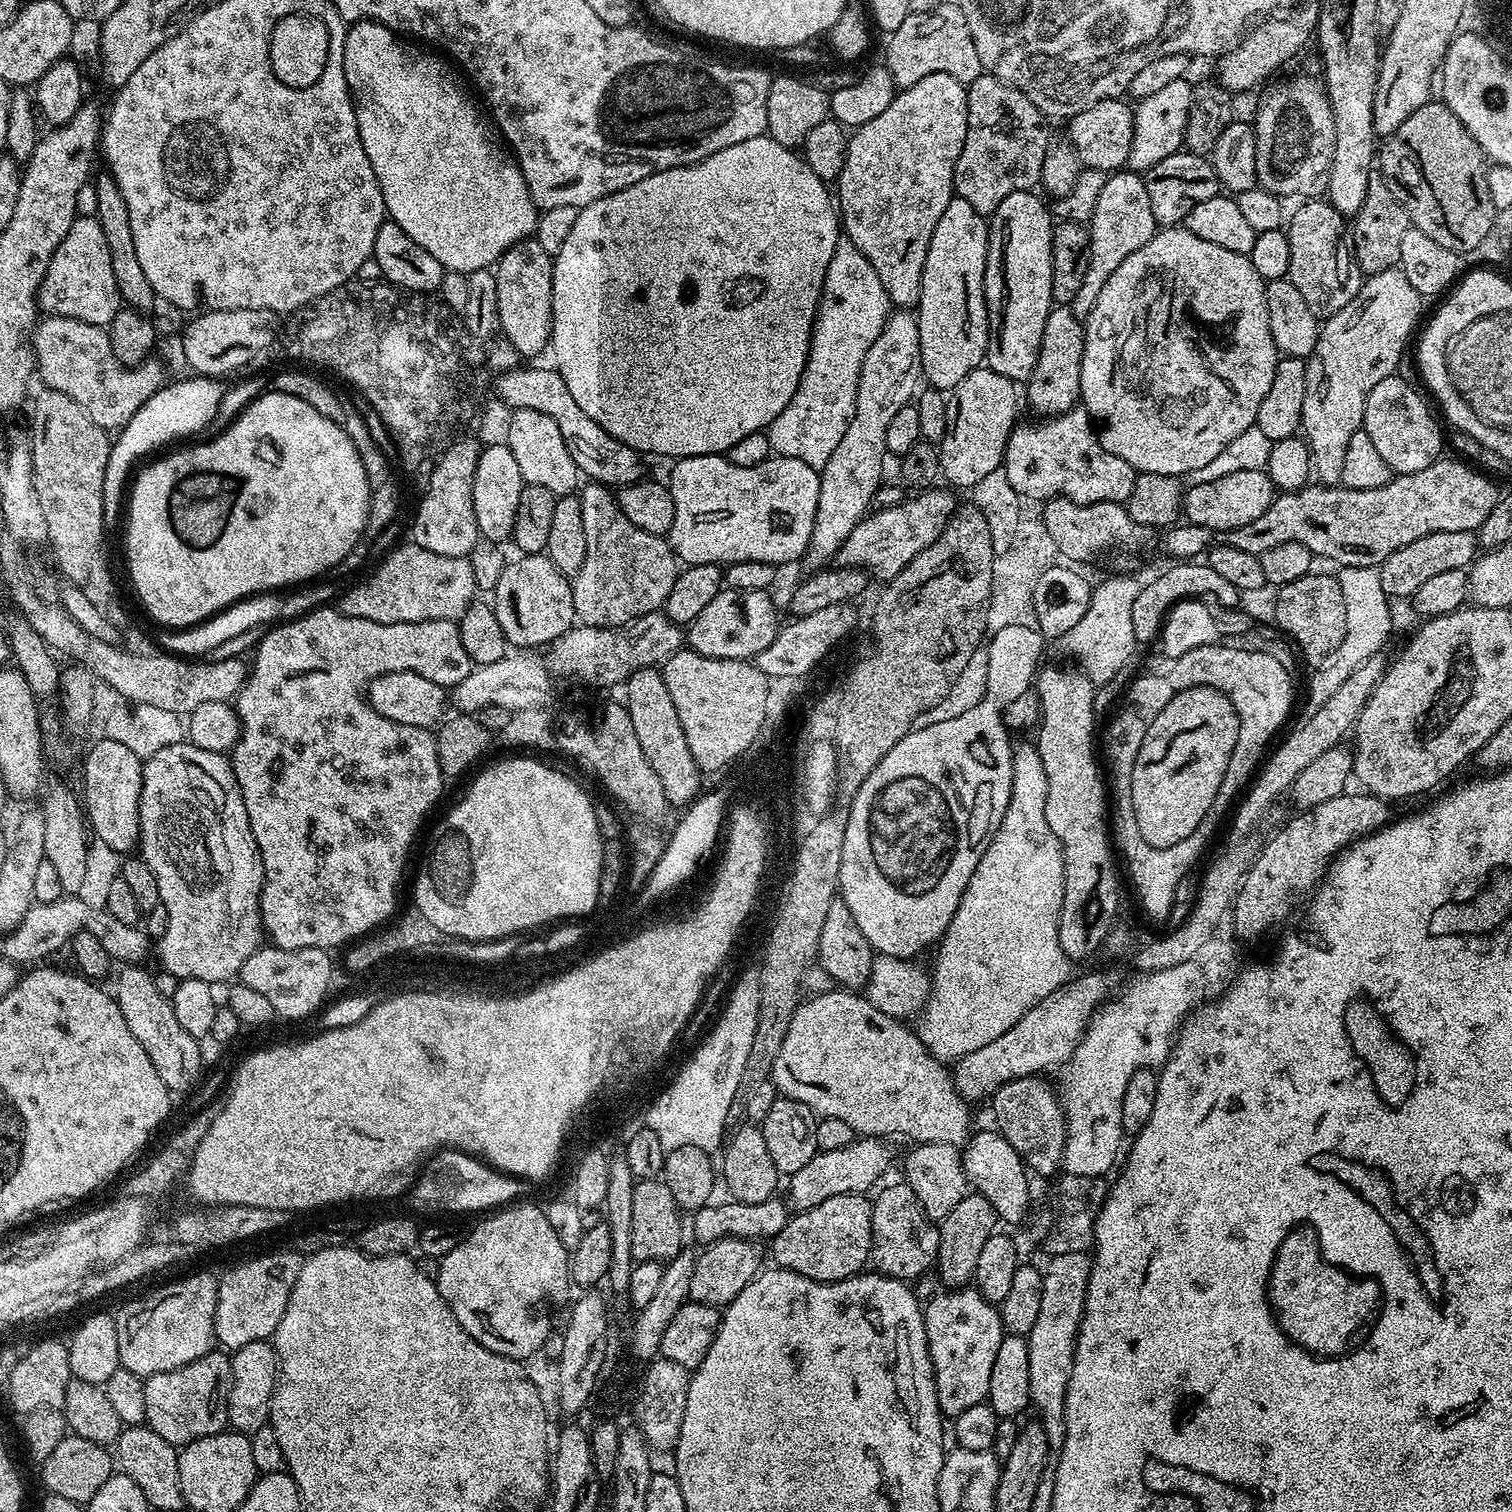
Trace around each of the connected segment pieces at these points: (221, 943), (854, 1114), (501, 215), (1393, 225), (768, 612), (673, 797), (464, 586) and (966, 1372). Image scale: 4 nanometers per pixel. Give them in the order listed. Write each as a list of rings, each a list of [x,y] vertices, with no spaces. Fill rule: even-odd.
[[[191,742],[167,745],[164,749],[158,750],[153,756],[145,759],[143,766],[144,781],[140,791],[140,839],[138,848],[139,851],[144,851],[141,852],[142,858],[150,866],[160,895],[160,908],[168,920],[166,930],[158,940],[158,944],[160,944],[159,967],[163,971],[179,977],[180,980],[205,980],[206,983],[213,986],[219,985],[219,980],[228,980],[231,976],[233,979],[239,973],[242,962],[246,962],[246,958],[250,958],[250,954],[254,954],[257,948],[261,947],[266,936],[264,922],[260,914],[260,891],[264,889],[266,883],[264,863],[248,821],[246,806],[236,781],[236,775],[232,773],[231,763],[221,753],[202,750]]]
[[[836,990],[838,992],[824,992],[821,996],[812,996],[808,1001],[806,999],[799,1005],[792,1019],[788,1024],[785,1037],[782,1039],[781,1049],[778,1050],[778,1056],[774,1059],[770,1079],[776,1086],[776,1091],[781,1097],[789,1100],[802,1102],[809,1108],[813,1114],[820,1118],[829,1120],[841,1120],[846,1122],[846,1126],[852,1128],[853,1133],[859,1134],[864,1138],[885,1138],[884,1136],[909,1136],[912,1142],[917,1145],[926,1143],[950,1143],[957,1146],[963,1145],[969,1139],[968,1132],[968,1108],[969,1101],[965,1100],[956,1090],[953,1077],[950,1075],[941,1061],[934,1059],[928,1053],[926,1046],[915,1036],[909,1028],[895,1016],[882,1014],[868,1000],[867,995],[857,994],[852,990]]]
[[[371,18],[355,21],[344,34],[346,82],[354,93],[356,121],[362,138],[362,146],[366,150],[366,158],[370,158],[370,166],[374,166],[378,186],[384,195],[384,207],[387,215],[395,224],[402,226],[402,230],[406,230],[406,234],[410,234],[410,238],[414,238],[414,242],[418,242],[418,246],[430,250],[430,254],[434,254],[434,258],[438,258],[438,262],[444,265],[445,269],[467,274],[474,270],[492,268],[511,244],[527,240],[535,233],[538,219],[536,203],[530,198],[530,190],[526,186],[520,165],[510,155],[509,149],[498,139],[493,125],[487,119],[484,121],[476,113],[475,106],[464,97],[463,90],[456,85],[455,74],[438,57],[411,48],[406,41],[399,40],[396,35],[397,33],[388,25],[381,24],[380,21]]]
[[[1374,170],[1370,174],[1370,182],[1366,188],[1366,202],[1362,204],[1362,210],[1355,216],[1353,224],[1356,225],[1353,228],[1351,225],[1350,228],[1350,244],[1354,249],[1356,265],[1365,277],[1390,271],[1399,265],[1402,237],[1406,235],[1410,221],[1408,211],[1401,206],[1398,198],[1394,198],[1383,172]]]
[[[725,587],[709,602],[706,610],[698,614],[686,632],[686,644],[691,651],[703,656],[721,656],[724,660],[751,661],[766,646],[770,646],[782,627],[776,613],[776,604],[768,592],[747,592]]]
[[[655,667],[638,668],[627,677],[627,688],[626,707],[630,722],[634,722],[634,734],[638,734],[638,746],[642,746],[646,762],[654,766],[654,774],[658,774],[662,782],[669,805],[692,804],[702,792],[702,769],[696,764],[694,754],[690,754],[690,746],[686,746],[686,734],[682,734],[682,722],[678,722],[678,710],[674,710],[674,702],[670,698],[670,690],[666,690],[663,675]]]
[[[407,542],[396,548],[361,584],[356,584],[338,603],[339,611],[346,616],[366,618],[370,622],[383,624],[417,624],[427,620],[459,621],[464,611],[474,603],[478,589],[474,582],[474,570],[470,570],[467,556],[447,556],[434,554],[434,550],[426,550],[415,542]]]
[[[965,1286],[941,1293],[929,1304],[923,1305],[924,1329],[928,1339],[928,1357],[932,1360],[938,1406],[945,1417],[954,1418],[962,1414],[962,1410],[987,1401],[990,1370],[994,1370],[994,1357],[1006,1333],[999,1311],[975,1287]]]

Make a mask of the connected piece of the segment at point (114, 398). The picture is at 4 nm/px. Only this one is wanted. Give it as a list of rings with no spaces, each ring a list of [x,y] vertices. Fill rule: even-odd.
[[[45,315],[30,333],[30,352],[34,357],[35,371],[36,368],[40,371],[43,383],[49,388],[69,395],[93,423],[105,430],[122,429],[134,418],[135,412],[162,387],[160,376],[164,372],[163,366],[155,358],[149,358],[135,364],[133,368],[125,368],[118,362],[118,358],[114,358],[107,331],[99,324],[87,324],[77,320],[62,319],[60,316]]]

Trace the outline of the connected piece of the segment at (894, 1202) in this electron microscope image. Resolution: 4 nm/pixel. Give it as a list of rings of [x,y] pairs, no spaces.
[[[888,1184],[872,1205],[872,1250],[871,1263],[875,1271],[882,1276],[892,1276],[895,1280],[913,1282],[923,1274],[927,1268],[931,1269],[936,1263],[938,1254],[938,1242],[940,1241],[940,1229],[930,1220],[914,1190],[909,1184]]]

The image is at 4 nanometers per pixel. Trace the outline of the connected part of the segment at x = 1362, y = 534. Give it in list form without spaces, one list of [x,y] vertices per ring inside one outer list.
[[[1438,458],[1430,466],[1417,472],[1393,475],[1391,480],[1372,490],[1354,490],[1312,482],[1295,492],[1281,491],[1266,510],[1266,514],[1250,522],[1250,526],[1240,526],[1223,533],[1223,543],[1259,557],[1270,550],[1270,546],[1280,546],[1282,542],[1302,542],[1302,546],[1311,550],[1313,557],[1325,556],[1328,560],[1337,560],[1337,565],[1350,568],[1376,568],[1386,558],[1390,558],[1394,550],[1414,542],[1414,538],[1422,538],[1426,534],[1442,530],[1471,532],[1479,529],[1502,497],[1501,490],[1496,489],[1497,481],[1463,459],[1444,459]]]

